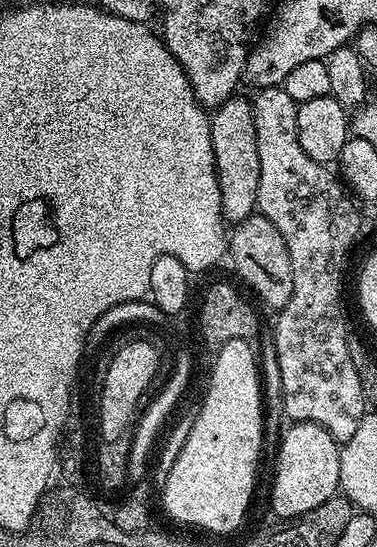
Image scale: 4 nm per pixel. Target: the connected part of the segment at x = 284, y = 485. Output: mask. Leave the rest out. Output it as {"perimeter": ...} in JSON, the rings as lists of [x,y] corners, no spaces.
{"perimeter":[[[293,422],[283,432],[280,445],[274,451],[276,476],[272,479],[270,511],[279,519],[295,519],[299,509],[310,513],[310,509],[318,509],[322,501],[337,494],[340,486],[340,449],[341,444],[322,425]]]}

